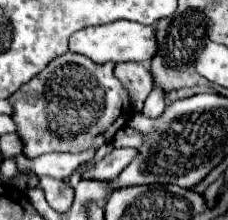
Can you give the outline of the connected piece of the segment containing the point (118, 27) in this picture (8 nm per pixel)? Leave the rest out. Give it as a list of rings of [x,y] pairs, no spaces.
[[[114,21],[108,25],[96,25],[96,27],[84,27],[70,37],[70,51],[80,53],[96,63],[126,63],[126,61],[136,61],[144,63],[150,61],[152,55],[156,53],[156,37],[154,37],[154,27],[146,27],[134,21]]]

